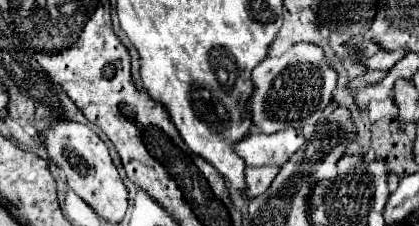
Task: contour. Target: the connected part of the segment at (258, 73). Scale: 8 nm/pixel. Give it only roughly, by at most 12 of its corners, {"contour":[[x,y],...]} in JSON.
{"contour":[[313,43],[253,69],[261,133],[317,123],[337,73]]}

